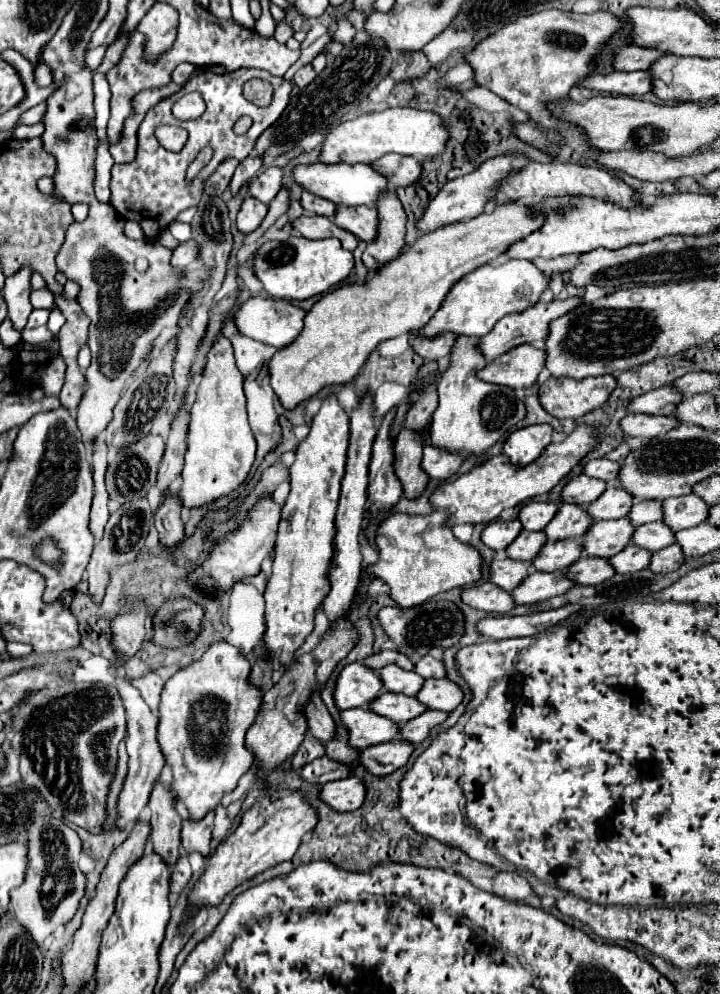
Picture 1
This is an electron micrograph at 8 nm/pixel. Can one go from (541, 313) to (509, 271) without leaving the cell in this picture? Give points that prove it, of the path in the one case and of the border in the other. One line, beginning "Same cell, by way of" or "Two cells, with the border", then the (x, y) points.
Two cells, with the border (477, 340), (487, 336), (488, 332), (491, 332), (492, 328), (495, 328), (495, 325), (504, 316), (523, 312), (539, 302)

